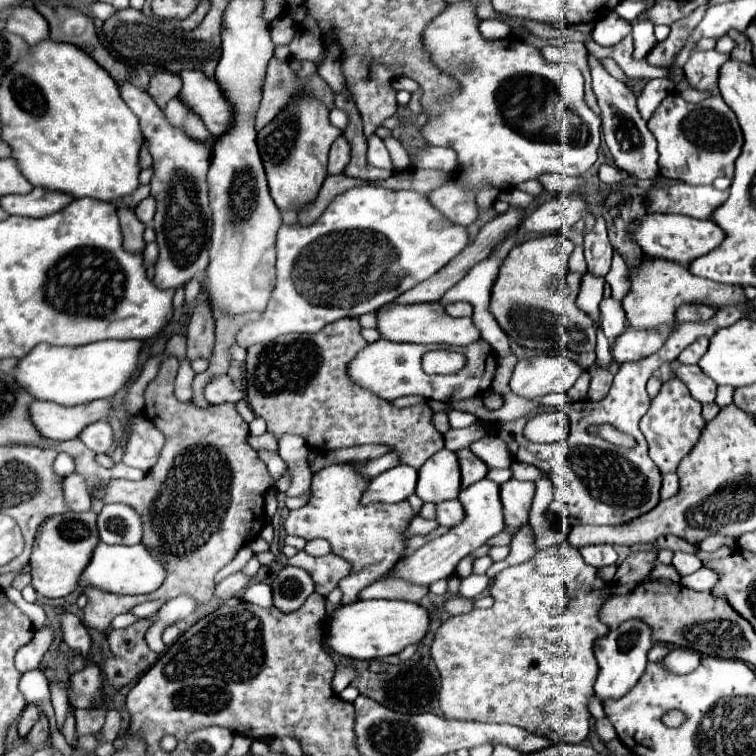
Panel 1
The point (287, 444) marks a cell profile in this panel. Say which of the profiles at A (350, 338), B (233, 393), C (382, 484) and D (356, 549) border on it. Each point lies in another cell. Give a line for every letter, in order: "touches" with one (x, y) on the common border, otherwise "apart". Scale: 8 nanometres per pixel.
A: touches (297, 435)
B: apart
C: apart
D: touches (310, 484)

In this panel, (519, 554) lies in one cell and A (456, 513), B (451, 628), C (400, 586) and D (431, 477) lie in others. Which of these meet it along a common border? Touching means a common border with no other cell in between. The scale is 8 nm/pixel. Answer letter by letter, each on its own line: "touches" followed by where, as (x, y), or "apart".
A: apart
B: touches (516, 564)
C: apart
D: apart

